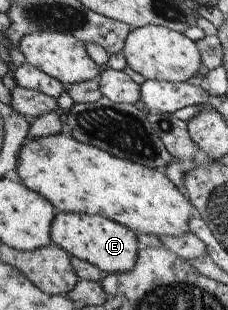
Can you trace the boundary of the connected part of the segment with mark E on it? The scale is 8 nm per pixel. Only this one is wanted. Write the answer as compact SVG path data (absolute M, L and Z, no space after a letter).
M57 213L51 226L53 244L66 248L73 257L94 264L103 272L122 273L133 270L137 258L135 231L118 221L89 213Z

